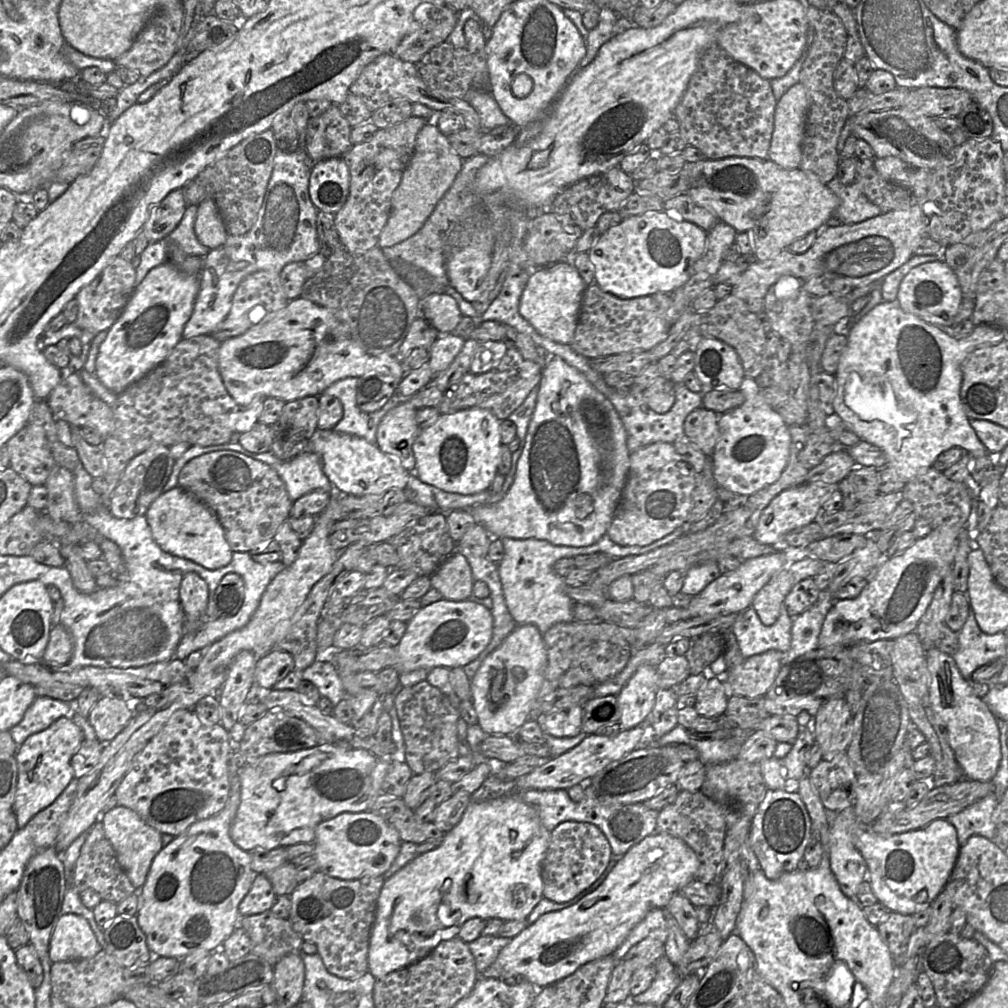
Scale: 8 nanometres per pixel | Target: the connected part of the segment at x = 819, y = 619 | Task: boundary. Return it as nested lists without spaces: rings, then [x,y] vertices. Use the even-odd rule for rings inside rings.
[[[821,593],[820,599],[814,605],[792,617],[792,641],[790,649],[783,655],[781,665],[819,648],[818,640],[822,625],[834,601],[830,597],[822,597]]]

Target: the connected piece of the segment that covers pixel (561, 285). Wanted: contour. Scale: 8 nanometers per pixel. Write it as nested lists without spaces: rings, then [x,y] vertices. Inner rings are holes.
[[[562,260],[531,272],[520,298],[519,313],[542,336],[571,345],[587,285],[570,260]]]

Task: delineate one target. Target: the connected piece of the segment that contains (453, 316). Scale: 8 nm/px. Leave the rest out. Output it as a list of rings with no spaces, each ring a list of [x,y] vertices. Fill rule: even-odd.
[[[436,292],[422,299],[422,316],[441,334],[456,332],[462,313],[453,297]]]

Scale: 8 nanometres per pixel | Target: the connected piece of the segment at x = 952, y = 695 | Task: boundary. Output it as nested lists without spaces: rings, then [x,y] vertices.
[[[933,647],[925,651],[925,657],[930,674],[931,707],[942,720],[942,732],[945,733],[964,776],[975,781],[992,781],[1001,760],[997,718],[986,703],[974,694],[969,681],[961,675],[952,656]]]

